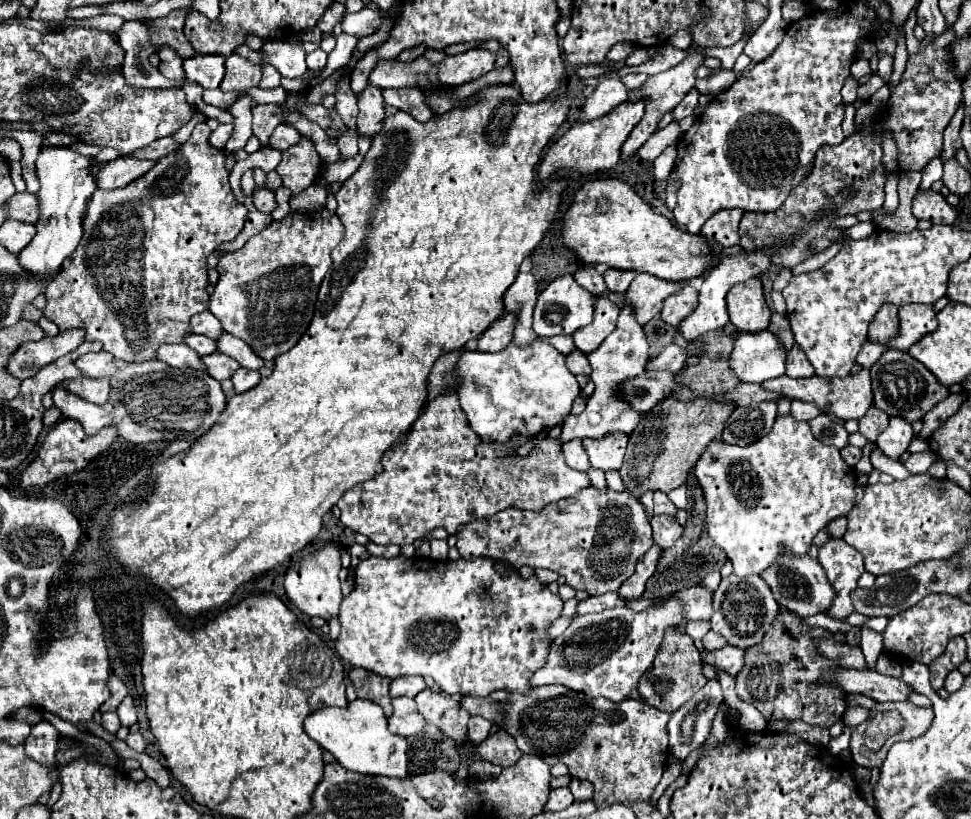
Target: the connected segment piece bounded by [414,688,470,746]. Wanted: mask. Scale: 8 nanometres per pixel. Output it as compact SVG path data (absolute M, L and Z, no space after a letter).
M430 688L422 690L414 700L418 704L418 712L424 716L426 722L438 726L446 736L456 740L456 744L464 746L470 712L466 712L458 704L458 700L448 698L446 694L432 692Z

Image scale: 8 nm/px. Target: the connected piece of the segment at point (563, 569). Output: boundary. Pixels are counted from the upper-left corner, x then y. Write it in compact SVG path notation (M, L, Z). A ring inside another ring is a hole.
M592 486L542 512L506 508L490 520L474 520L460 526L456 538L456 548L466 560L502 558L514 568L548 568L564 576L568 586L586 590L590 596L618 590L654 544L646 510L638 500L630 500L626 492L598 492Z

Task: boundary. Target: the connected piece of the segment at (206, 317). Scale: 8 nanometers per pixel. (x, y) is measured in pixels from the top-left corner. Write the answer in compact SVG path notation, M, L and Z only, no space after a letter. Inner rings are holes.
M208 310L202 312L202 314L198 314L198 316L194 316L194 320L192 320L190 324L192 324L192 332L204 334L204 336L208 336L208 338L212 338L212 340L218 340L218 338L224 334L222 324L220 324L218 318L214 318L214 314L210 314Z

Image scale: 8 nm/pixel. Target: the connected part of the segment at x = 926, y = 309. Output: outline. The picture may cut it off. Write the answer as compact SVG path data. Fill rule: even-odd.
M908 304L906 308L900 308L900 336L892 340L892 348L898 348L902 352L908 352L912 344L916 344L922 336L936 330L938 320L932 304Z

